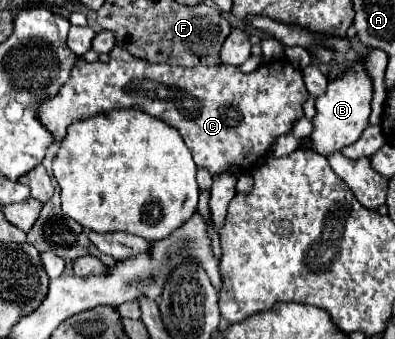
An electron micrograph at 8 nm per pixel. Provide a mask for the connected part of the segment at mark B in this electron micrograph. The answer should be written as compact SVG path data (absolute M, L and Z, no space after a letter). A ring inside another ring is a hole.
M364 59L356 61L354 65L350 65L346 77L330 81L326 93L316 99L316 115L312 119L314 131L308 137L310 141L300 145L300 149L314 151L318 155L330 157L332 153L340 151L342 147L358 141L362 131L368 127L370 101L372 101L372 83L370 83L370 77L366 75L362 63L364 63Z

